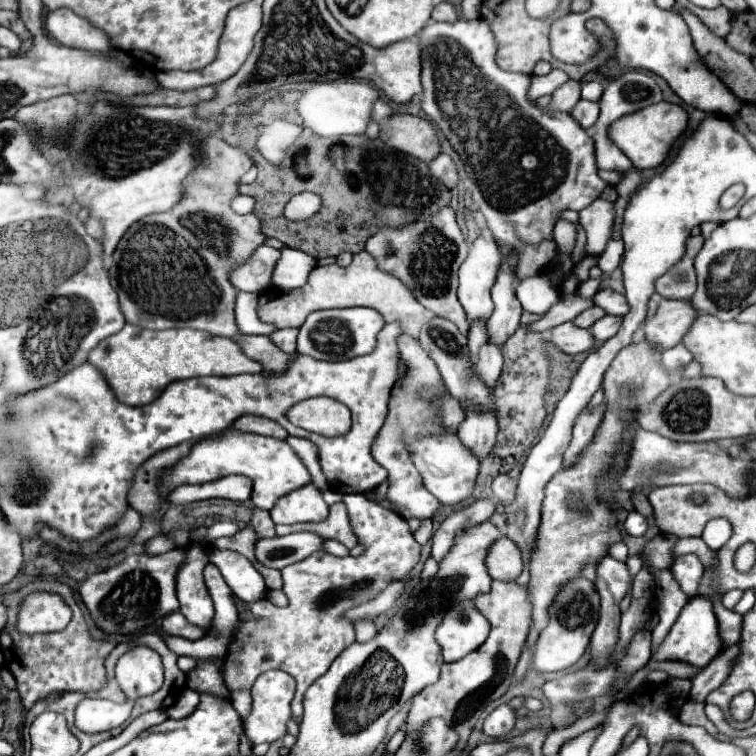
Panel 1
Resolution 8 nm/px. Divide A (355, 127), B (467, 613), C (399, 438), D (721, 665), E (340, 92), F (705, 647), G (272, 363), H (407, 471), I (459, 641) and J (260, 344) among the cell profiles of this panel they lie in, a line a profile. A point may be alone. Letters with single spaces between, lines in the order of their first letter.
A E
B I
C H
D
F
G J

